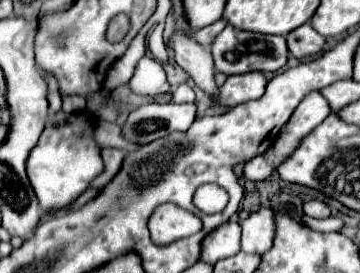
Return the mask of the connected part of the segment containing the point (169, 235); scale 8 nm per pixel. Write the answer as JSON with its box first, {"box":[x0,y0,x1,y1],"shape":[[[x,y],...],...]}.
{"box":[148,203,202,245],"shape":[[[166,203],[166,205],[160,205],[152,213],[152,217],[148,221],[148,229],[150,229],[152,241],[156,245],[168,245],[168,243],[172,243],[176,239],[200,231],[202,222],[196,215],[192,215],[190,211],[186,211],[186,209],[178,207],[178,205]]]}

